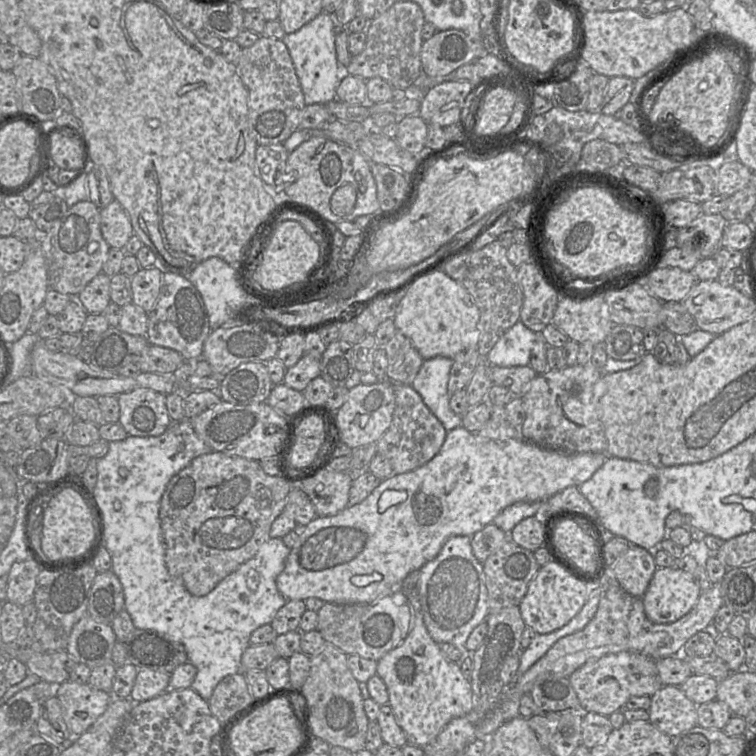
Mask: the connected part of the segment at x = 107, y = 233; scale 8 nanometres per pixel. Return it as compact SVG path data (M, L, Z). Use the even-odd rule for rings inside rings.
M111 201L100 209L100 229L110 248L123 249L134 234L125 209L117 201Z

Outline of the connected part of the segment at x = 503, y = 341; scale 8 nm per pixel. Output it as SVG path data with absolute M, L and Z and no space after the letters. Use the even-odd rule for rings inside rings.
M518 320L496 342L487 354L487 360L500 367L529 365L536 332Z

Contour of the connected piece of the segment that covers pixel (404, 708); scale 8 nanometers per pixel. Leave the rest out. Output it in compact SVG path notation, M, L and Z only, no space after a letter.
M422 612L416 614L414 627L404 641L377 661L377 674L386 684L389 705L406 735L407 744L428 745L448 722L473 709L470 681L464 677L459 663L447 659L440 645L431 638Z

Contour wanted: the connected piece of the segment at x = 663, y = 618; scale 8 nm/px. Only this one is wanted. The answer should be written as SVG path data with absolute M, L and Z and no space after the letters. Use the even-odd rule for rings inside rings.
M657 567L642 596L646 617L653 623L673 623L697 603L701 589L693 574L680 568Z

